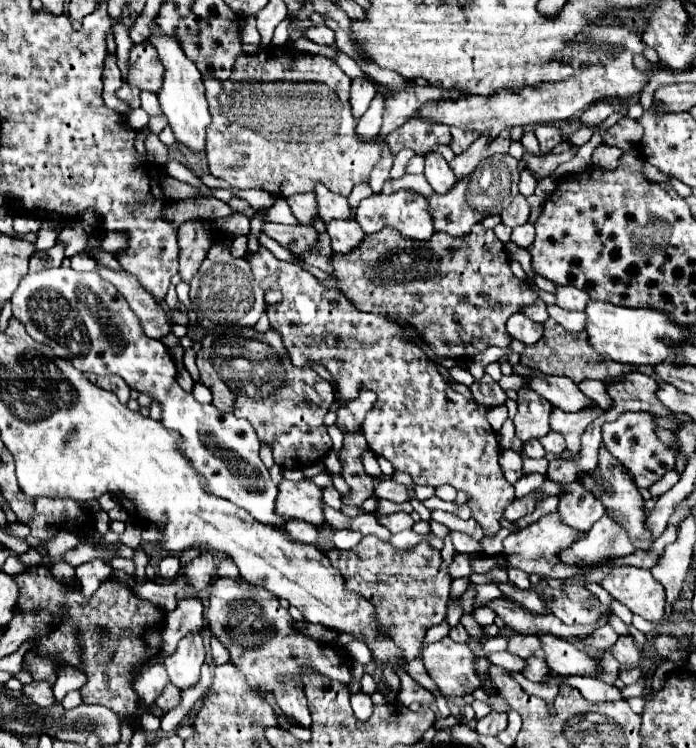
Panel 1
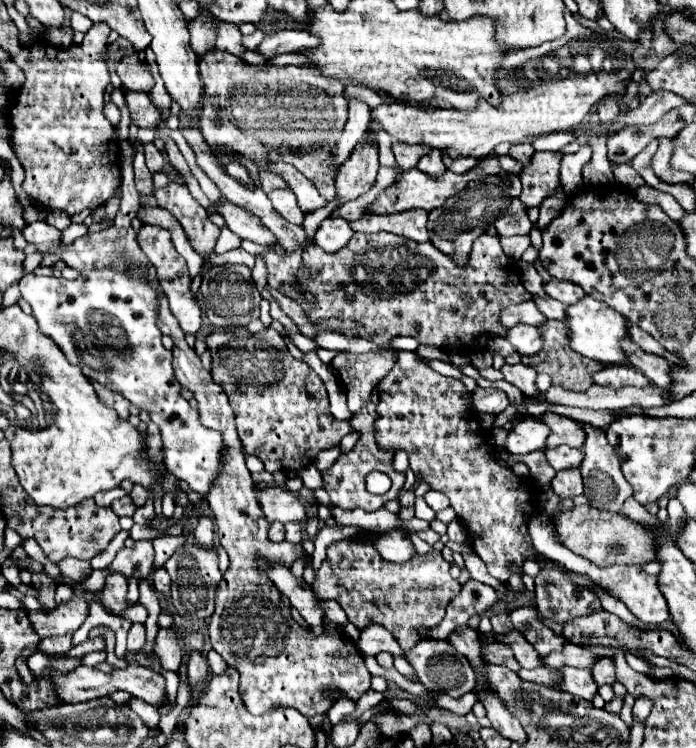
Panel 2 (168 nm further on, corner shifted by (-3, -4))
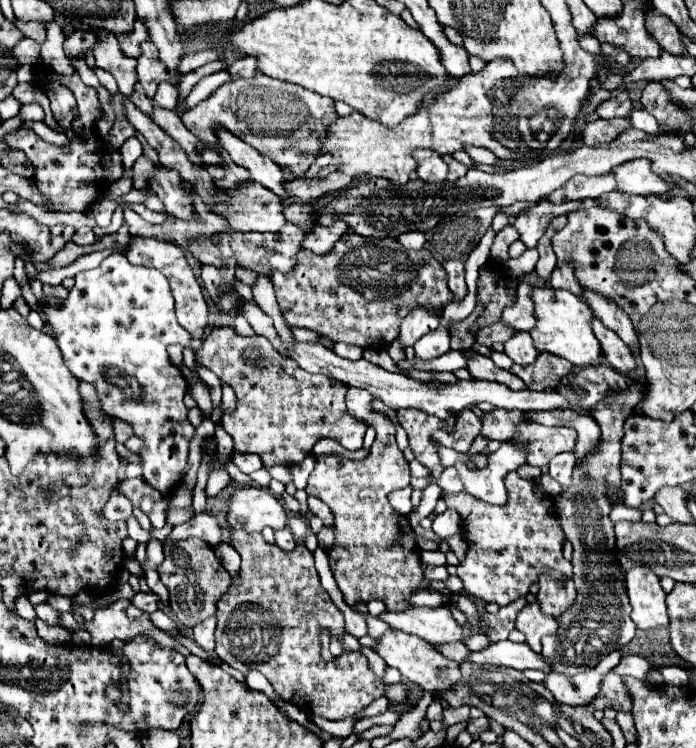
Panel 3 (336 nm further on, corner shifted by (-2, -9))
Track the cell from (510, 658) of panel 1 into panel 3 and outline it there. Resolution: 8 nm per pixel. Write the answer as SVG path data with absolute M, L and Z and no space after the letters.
M615 650L607 656L603 656L595 666L591 666L585 672L575 674L571 678L551 672L551 674L547 674L543 684L547 690L551 690L551 694L555 696L557 702L569 704L569 706L585 706L585 704L589 704L589 700L593 700L597 696L603 674L607 674L613 666L617 666L619 660L621 660L621 652Z

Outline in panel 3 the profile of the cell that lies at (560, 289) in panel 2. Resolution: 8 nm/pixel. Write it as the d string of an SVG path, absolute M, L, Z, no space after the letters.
M559 266L557 270L553 270L551 274L551 280L549 280L549 286L553 290L571 290L573 294L583 294L583 288L577 284L575 276L573 276L573 268L571 266Z

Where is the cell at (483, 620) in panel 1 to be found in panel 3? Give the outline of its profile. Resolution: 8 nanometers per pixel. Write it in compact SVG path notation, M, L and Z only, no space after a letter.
M531 602L517 614L515 628L525 634L525 642L531 646L531 650L541 652L541 638L547 634L555 634L559 626L555 618L545 616L539 610L539 602Z

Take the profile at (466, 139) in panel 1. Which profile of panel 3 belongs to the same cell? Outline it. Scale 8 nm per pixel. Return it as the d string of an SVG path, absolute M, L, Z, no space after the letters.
M449 160L449 176L447 180L449 182L455 182L458 178L461 178L463 174L466 174L469 168L457 160Z

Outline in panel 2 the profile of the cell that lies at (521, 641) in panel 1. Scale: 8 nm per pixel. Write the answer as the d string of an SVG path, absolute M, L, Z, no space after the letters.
M488 643L488 645L482 647L480 655L482 655L482 659L488 661L488 663L506 665L506 667L510 667L512 671L518 671L518 669L520 669L518 661L514 659L514 653L512 653L510 645L504 645L504 643Z

